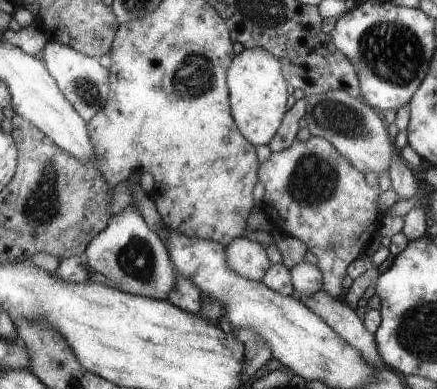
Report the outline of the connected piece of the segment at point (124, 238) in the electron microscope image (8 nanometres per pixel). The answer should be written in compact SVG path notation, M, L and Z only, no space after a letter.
M134 198L131 204L128 204L121 212L112 214L109 217L109 224L103 232L99 234L87 246L85 259L90 268L95 272L101 273L105 281L112 285L119 286L120 291L129 292L133 295L140 295L156 299L167 300L168 293L174 288L176 269L172 265L169 252L165 248L165 243L160 237L148 227L141 215L137 200Z

